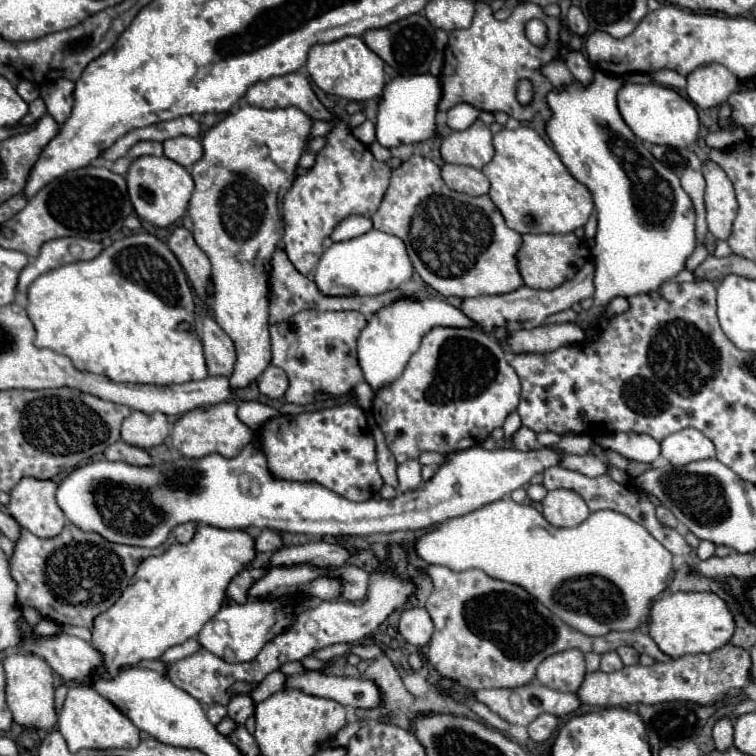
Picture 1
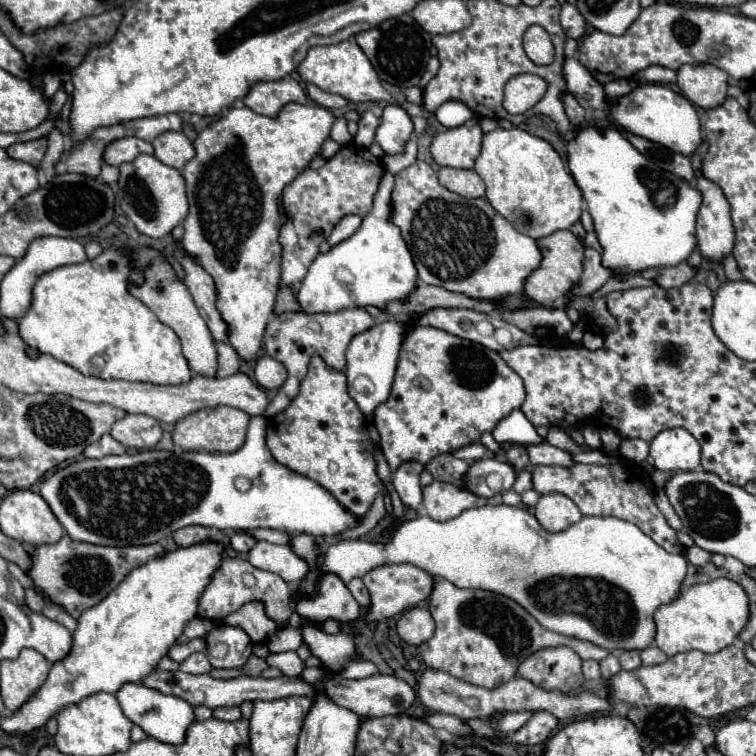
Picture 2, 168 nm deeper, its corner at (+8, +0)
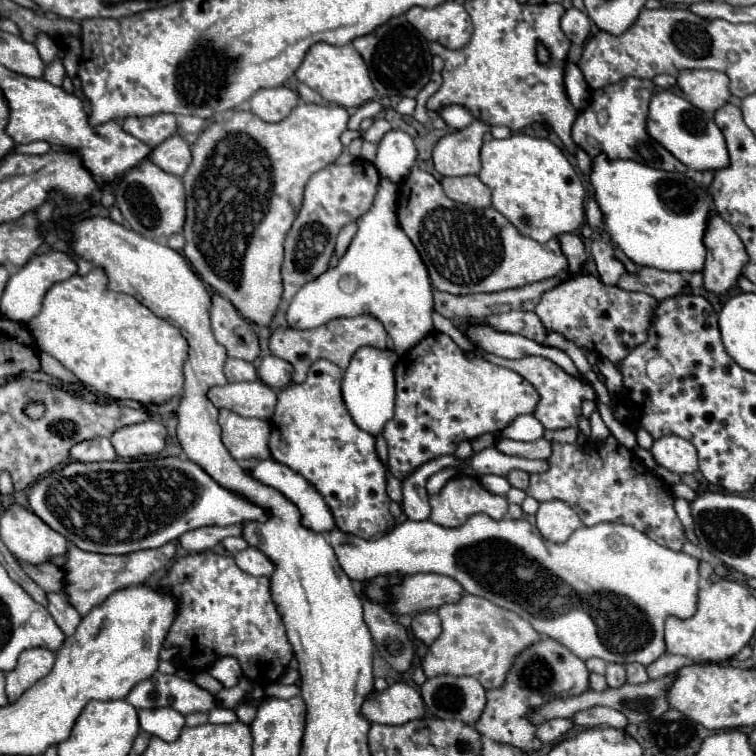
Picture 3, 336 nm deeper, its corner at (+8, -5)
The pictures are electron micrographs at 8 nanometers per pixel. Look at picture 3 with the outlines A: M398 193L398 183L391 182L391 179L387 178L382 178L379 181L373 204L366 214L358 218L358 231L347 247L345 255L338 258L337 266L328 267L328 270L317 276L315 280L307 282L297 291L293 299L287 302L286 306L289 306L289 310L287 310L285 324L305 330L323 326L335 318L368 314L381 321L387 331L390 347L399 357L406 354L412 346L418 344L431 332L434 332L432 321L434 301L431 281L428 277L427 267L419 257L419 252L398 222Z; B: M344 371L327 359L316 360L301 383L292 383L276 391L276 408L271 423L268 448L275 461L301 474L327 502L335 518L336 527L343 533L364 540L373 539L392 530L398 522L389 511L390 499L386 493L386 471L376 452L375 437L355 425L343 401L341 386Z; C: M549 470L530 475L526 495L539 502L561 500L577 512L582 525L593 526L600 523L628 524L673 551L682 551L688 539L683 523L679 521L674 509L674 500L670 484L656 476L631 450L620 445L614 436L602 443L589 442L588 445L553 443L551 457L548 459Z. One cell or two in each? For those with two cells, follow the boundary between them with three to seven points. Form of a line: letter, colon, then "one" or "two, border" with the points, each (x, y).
A: one
B: one
C: one

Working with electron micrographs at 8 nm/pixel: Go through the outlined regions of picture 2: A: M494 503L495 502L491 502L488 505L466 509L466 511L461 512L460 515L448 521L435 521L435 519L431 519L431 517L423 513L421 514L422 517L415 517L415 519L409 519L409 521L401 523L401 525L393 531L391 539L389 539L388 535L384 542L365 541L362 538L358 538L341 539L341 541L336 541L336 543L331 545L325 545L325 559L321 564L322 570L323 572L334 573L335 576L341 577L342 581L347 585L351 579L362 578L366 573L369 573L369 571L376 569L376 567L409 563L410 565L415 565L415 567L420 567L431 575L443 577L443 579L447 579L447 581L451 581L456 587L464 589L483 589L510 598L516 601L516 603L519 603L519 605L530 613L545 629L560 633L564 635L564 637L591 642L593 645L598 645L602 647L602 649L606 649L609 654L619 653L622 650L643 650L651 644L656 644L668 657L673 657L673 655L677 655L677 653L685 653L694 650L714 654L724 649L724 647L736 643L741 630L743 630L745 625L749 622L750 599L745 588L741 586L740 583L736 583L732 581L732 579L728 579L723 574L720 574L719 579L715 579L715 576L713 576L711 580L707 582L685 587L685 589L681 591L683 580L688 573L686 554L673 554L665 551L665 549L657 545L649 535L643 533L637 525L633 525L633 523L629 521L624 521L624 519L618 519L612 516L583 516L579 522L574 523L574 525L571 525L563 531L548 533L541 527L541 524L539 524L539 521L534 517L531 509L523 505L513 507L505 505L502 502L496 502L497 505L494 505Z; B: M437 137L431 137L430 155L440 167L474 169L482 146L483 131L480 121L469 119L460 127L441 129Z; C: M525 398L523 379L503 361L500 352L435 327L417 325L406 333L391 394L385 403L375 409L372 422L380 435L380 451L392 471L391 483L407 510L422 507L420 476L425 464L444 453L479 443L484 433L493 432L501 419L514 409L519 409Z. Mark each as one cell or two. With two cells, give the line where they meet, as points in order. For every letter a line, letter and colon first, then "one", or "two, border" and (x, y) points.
A: two, border (680, 590), (672, 601), (662, 604), (653, 613), (655, 623), (654, 643)
B: one
C: two, border (424, 464), (416, 460), (407, 460), (392, 472)

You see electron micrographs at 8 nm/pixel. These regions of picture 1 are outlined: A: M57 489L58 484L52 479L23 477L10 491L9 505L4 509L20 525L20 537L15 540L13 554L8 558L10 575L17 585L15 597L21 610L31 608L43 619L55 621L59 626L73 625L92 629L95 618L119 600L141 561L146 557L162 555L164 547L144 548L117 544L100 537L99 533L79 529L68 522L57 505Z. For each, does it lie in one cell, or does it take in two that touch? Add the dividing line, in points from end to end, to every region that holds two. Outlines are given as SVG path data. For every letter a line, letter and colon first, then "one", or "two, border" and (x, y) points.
A: two, border (67, 521), (56, 535), (50, 537), (40, 537), (26, 528), (20, 528)

